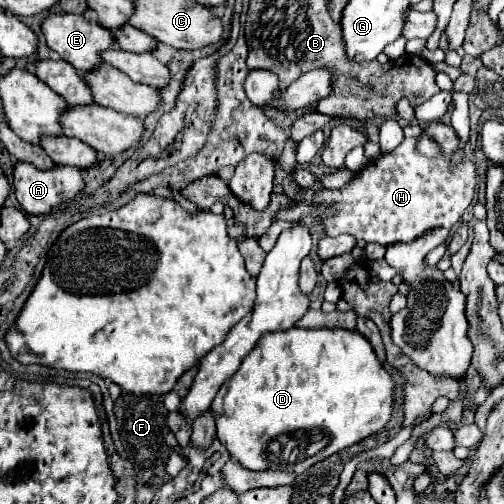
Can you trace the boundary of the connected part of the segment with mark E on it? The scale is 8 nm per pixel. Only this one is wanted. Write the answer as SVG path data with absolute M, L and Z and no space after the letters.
M66 12L48 14L42 20L42 34L46 38L48 48L54 50L62 60L70 62L78 72L92 70L92 66L100 64L100 52L114 46L112 32L108 28L104 28L104 26L96 24L96 22L88 22L80 14L66 14Z

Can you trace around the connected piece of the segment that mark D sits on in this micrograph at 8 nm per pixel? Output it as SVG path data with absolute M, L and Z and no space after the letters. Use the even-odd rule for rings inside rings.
M290 328L290 330L280 330L280 332L270 332L268 336L264 336L264 340L260 340L260 344L256 344L256 348L244 356L238 372L222 384L222 388L218 390L210 410L214 414L214 422L218 428L216 438L222 442L222 446L230 452L230 456L234 460L238 460L244 468L248 470L284 470L284 472L294 472L294 474L302 474L306 472L310 466L314 466L316 462L372 436L378 434L386 422L390 420L392 414L392 404L394 404L394 380L392 376L384 370L384 366L380 364L380 360L376 360L376 354L372 350L372 346L368 344L368 340L364 336L360 336L356 330L342 330L342 328L312 328L312 330L304 330L304 328ZM280 444L280 452L270 452L268 448Z

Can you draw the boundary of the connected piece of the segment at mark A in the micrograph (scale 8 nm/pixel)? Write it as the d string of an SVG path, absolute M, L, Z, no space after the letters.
M14 162L12 178L14 178L12 186L14 186L14 192L18 194L20 206L26 210L26 214L34 214L34 216L46 214L52 208L58 208L62 202L76 198L84 188L82 172L78 168L64 166L64 164L54 164L48 170L40 170L28 162Z

